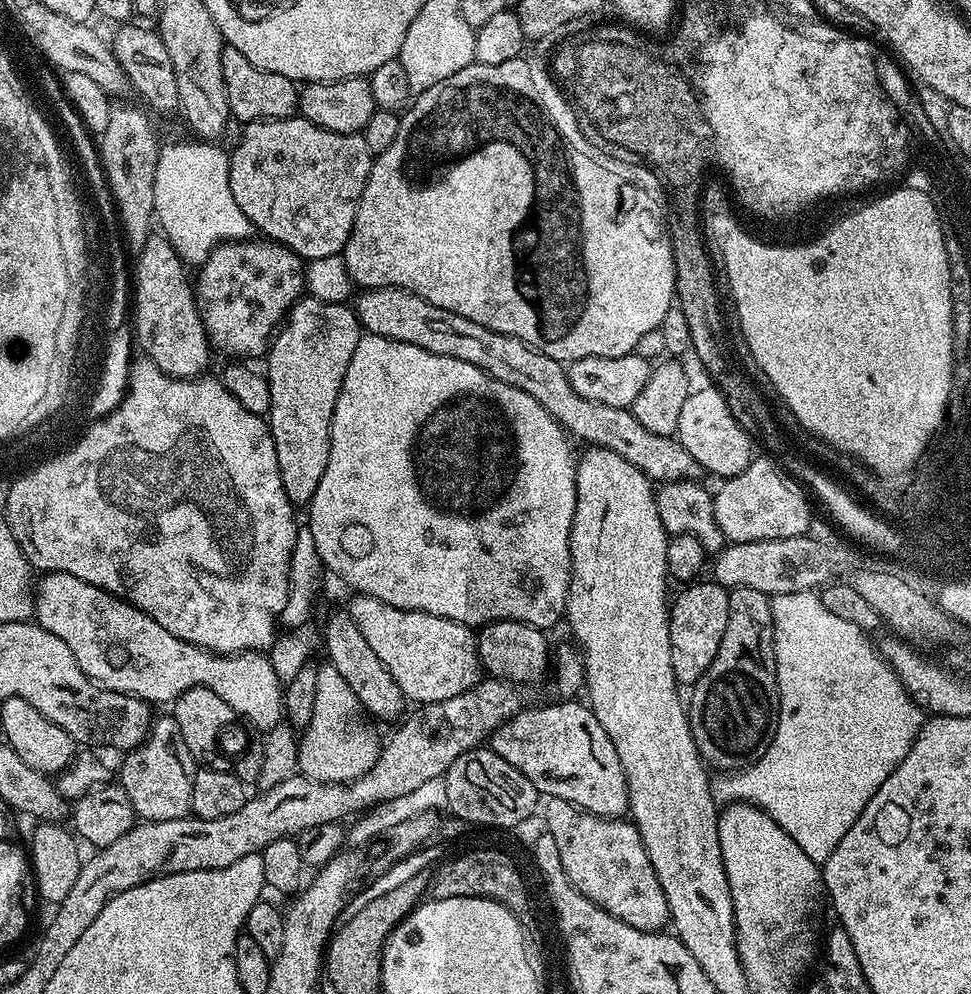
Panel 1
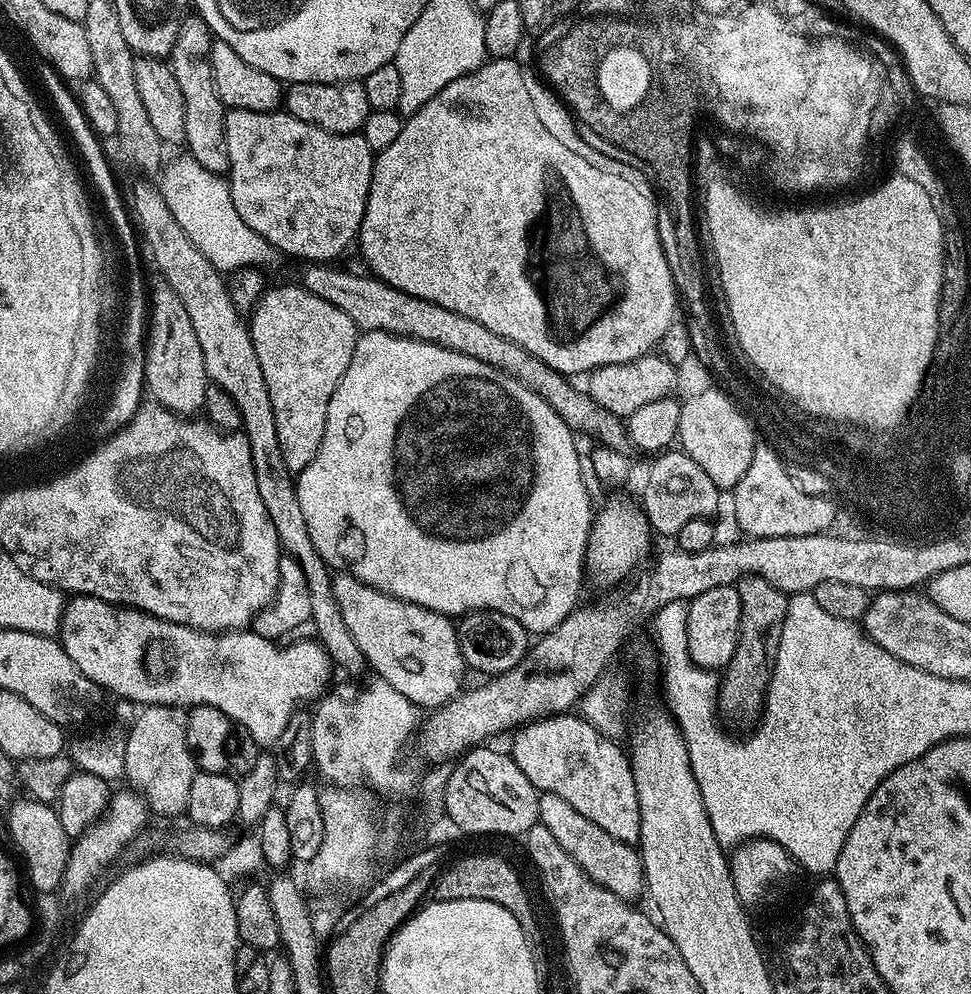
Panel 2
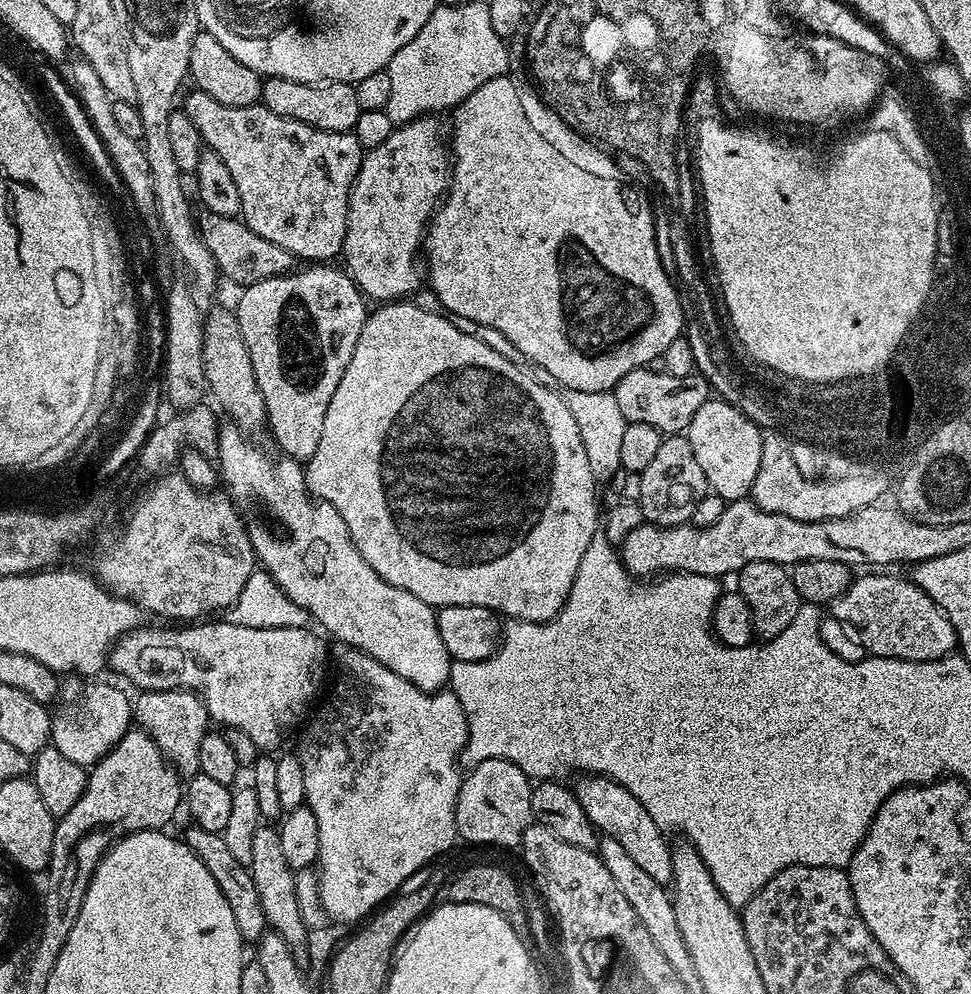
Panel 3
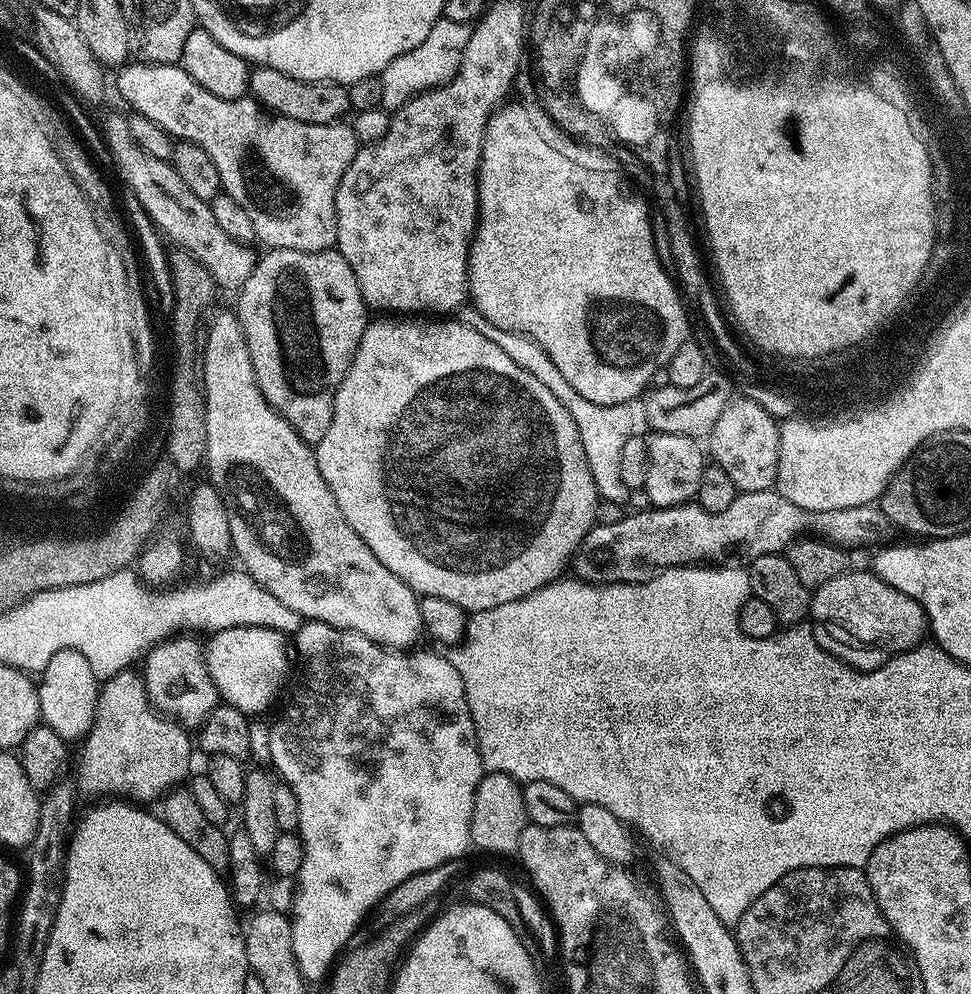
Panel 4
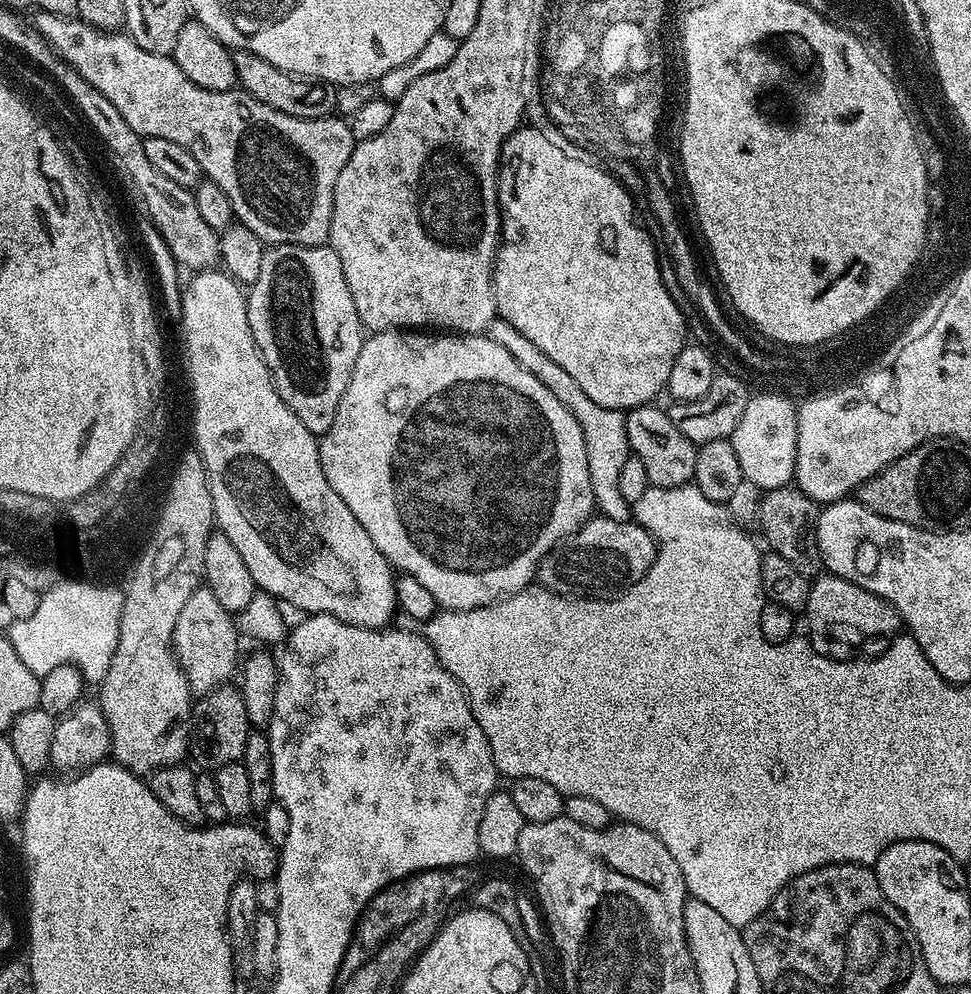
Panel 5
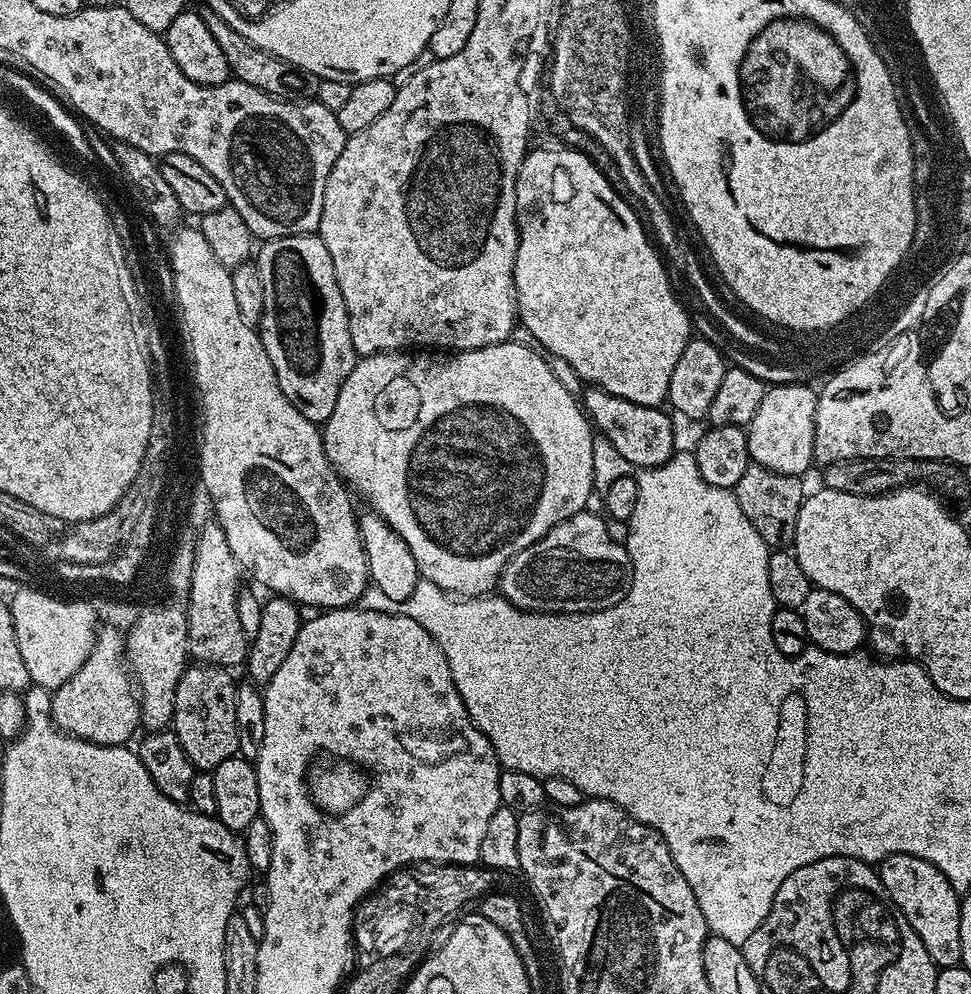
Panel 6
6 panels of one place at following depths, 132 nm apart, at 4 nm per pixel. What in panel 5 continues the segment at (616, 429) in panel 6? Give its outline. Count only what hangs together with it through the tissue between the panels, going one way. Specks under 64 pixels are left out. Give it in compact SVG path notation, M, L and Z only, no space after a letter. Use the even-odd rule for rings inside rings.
M653 405L629 409L625 415L627 447L646 467L649 485L655 489L678 488L687 485L696 473L697 447L676 426L667 413Z

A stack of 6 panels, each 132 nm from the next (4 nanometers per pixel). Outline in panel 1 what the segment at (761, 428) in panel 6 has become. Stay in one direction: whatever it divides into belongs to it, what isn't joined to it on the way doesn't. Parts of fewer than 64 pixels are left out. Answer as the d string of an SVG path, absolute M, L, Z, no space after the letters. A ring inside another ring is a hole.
M715 386L700 388L697 392L696 389L689 391L686 402L682 402L676 436L680 444L690 450L694 462L698 462L705 473L713 472L719 478L742 474L742 470L746 470L754 458L753 437L735 420L723 394Z

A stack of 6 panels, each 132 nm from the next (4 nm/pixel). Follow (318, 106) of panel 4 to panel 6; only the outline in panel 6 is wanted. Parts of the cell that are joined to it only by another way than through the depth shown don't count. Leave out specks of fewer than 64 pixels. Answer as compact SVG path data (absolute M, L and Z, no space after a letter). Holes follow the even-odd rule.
M205 7L202 15L206 26L210 26L210 34L214 34L214 39L218 41L218 47L222 49L229 73L235 79L246 82L246 86L254 86L279 100L303 102L315 97L320 85L320 80L317 77L290 62L278 59L274 54L270 54L258 46L254 46L254 42L242 38L242 34L238 34L238 30L234 30L226 22L222 22L222 18L218 18L218 14L214 14L214 10Z

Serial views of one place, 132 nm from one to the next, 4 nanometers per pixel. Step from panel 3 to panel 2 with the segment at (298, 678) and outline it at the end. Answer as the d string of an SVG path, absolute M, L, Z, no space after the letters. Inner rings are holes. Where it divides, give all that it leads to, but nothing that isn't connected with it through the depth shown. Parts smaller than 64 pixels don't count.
M73 595L71 599L64 605L64 618L60 621L60 630L58 639L64 645L66 654L70 654L72 661L78 666L78 670L86 678L90 678L101 689L109 688L112 692L117 692L118 695L124 696L125 701L135 702L134 700L144 700L155 702L158 704L175 704L177 706L195 706L197 704L209 704L218 710L222 710L222 714L226 714L228 719L240 724L244 727L243 731L247 735L254 738L254 742L261 746L275 746L280 743L282 738L282 730L286 730L286 722L290 722L290 718L300 709L303 709L304 704L311 705L313 702L319 701L329 687L330 681L333 679L334 665L330 657L326 654L326 650L315 639L296 640L291 642L280 643L274 640L262 638L254 630L229 630L227 632L199 632L196 628L187 628L181 624L172 624L168 620L159 620L156 616L150 616L142 612L137 612L134 608L125 608L117 606L110 602L102 602L93 596L78 596Z

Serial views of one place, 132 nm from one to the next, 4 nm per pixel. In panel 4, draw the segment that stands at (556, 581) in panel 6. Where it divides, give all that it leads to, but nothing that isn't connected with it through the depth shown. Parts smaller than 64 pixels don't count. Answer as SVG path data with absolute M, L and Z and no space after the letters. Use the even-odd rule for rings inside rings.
M775 490L739 493L729 508L721 512L708 512L695 502L672 508L652 506L648 510L624 516L613 524L600 522L593 526L576 550L575 575L590 584L638 584L649 579L648 568L663 570L750 562L766 554L783 553L804 537L824 540L845 550L868 548L881 543L880 531L886 528L884 513L872 504L815 512L794 506L794 502Z

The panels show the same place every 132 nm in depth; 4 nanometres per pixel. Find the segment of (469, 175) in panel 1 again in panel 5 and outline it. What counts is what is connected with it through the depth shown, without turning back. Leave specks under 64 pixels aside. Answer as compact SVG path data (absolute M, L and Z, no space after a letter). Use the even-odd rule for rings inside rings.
M521 126L506 138L500 151L500 227L502 243L496 253L496 266L492 274L492 287L496 290L496 315L501 320L510 322L514 330L526 334L538 350L543 350L598 406L629 410L651 405L659 392L663 393L668 386L670 366L674 366L674 358L686 347L686 319L680 305L676 304L672 293L668 292L660 272L656 246L653 237L643 227L636 225L636 216L632 213L634 201L628 196L619 182L599 163L587 160L576 148L567 148L556 140L551 140L540 128Z

